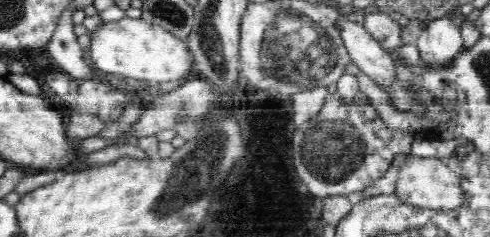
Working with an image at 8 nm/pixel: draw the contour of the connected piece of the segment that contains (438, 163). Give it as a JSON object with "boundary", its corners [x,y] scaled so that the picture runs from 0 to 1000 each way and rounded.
{"boundary":[[[835,658],[818,675],[810,726],[806,823],[837,865],[880,886],[924,882],[947,840],[947,802],[927,722],[904,671]]]}

